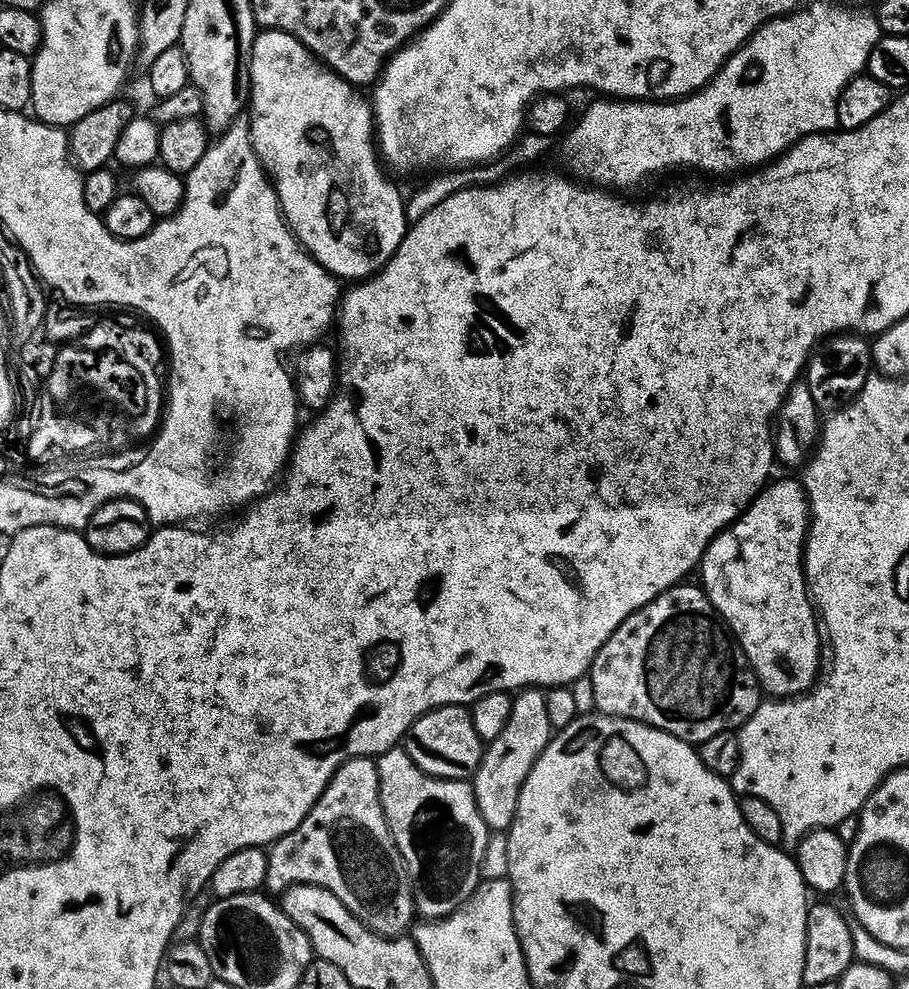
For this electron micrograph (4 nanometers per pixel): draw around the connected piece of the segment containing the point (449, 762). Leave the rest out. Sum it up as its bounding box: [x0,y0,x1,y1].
[406,706,485,781]

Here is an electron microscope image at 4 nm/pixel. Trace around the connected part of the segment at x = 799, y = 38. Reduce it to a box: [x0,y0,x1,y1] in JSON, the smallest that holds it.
[564,4,882,190]

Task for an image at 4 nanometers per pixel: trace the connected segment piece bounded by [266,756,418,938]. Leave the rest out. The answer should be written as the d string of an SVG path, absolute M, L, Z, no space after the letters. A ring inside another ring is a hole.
M360 756L356 760L348 760L334 774L334 778L326 786L326 790L322 794L320 801L314 806L314 810L310 810L310 814L302 822L302 826L298 826L298 830L294 830L290 834L286 834L286 838L276 841L271 845L268 852L268 883L266 885L269 893L277 892L283 894L289 888L296 887L297 884L309 884L315 888L325 888L327 892L332 892L334 898L338 898L342 902L342 906L346 906L346 910L350 910L350 914L354 914L354 918L358 918L358 922L362 922L374 934L385 938L400 938L405 935L404 932L413 927L414 921L417 919L416 910L416 893L413 885L408 885L409 877L406 875L406 865L400 858L400 853L396 850L396 843L392 837L390 826L384 817L382 810L382 802L380 801L380 779L378 778L378 763L375 759L367 756Z

